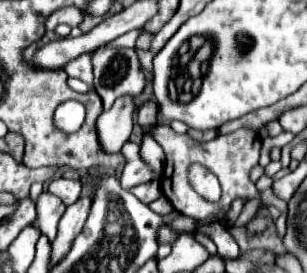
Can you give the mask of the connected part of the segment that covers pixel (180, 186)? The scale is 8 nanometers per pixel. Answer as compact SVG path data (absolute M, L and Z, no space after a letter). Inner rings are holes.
M159 125L159 127L153 129L153 137L165 151L165 167L163 167L163 175L161 175L161 189L163 189L165 197L171 201L175 211L179 211L179 213L183 213L187 217L193 217L197 221L207 221L209 217L215 217L219 213L229 213L231 203L235 199L243 199L247 203L253 197L257 197L259 191L257 191L255 183L249 179L251 169L259 163L261 139L259 139L257 131L243 127L243 129L237 129L237 131L229 133L229 135L219 135L213 141L199 143L199 141L193 141L189 135L175 135L175 131L171 127L167 127L167 125ZM191 163L205 165L221 181L223 195L221 195L221 199L217 203L209 203L203 197L199 197L191 189L191 185L187 183L187 167Z

